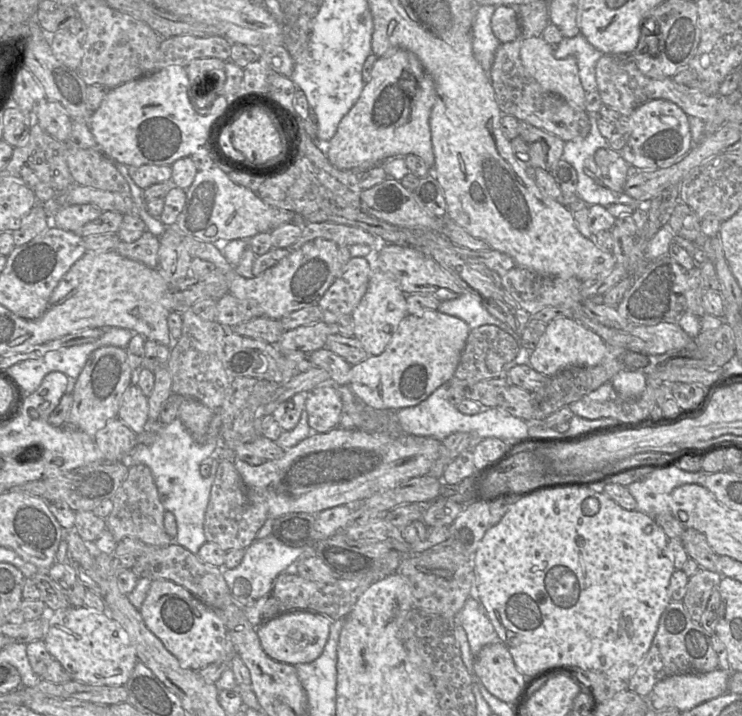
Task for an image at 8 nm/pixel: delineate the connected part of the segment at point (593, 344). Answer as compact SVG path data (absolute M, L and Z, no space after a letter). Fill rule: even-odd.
M559 318L547 323L544 334L530 353L529 365L548 377L568 367L595 366L606 356L607 345L600 336L571 318Z

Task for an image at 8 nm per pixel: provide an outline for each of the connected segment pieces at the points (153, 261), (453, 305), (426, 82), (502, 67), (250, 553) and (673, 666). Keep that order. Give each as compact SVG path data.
M146 231L132 243L119 241L112 249L119 255L137 261L149 268L158 268L159 237Z
M464 291L458 298L442 301L437 311L463 320L471 330L483 325L494 325L519 340L517 333L509 325L492 316L475 294Z
M399 49L379 57L371 69L370 79L346 115L338 124L335 135L325 144L325 155L329 162L339 170L359 171L394 157L409 154L420 157L427 167L434 165L429 118L435 100L433 80L423 68L419 59L410 51Z
M522 40L501 43L495 52L488 76L495 92L498 106L503 115L513 115L519 121L554 134L567 142L586 137L591 130L591 122L585 110L575 109L564 98L545 90L524 68L520 59Z
M273 536L254 541L245 549L244 557L236 568L224 569L223 577L229 587L233 604L246 609L257 599L264 596L271 588L275 579L303 555L315 555L312 546L289 547L282 544Z
M682 601L670 602L662 612L651 646L644 659L628 678L628 690L648 698L660 680L685 673L707 673L718 669L718 656L711 635L694 621Z

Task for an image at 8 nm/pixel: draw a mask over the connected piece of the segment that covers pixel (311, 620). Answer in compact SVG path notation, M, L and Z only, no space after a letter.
M293 611L274 617L256 628L265 653L278 662L299 665L315 661L323 652L329 638L332 620L309 611Z

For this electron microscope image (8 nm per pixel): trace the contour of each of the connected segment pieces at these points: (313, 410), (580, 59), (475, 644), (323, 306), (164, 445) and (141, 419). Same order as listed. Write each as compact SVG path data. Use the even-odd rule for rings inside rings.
M318 386L307 393L308 424L316 433L326 433L340 424L343 403L336 387Z
M580 33L572 38L563 38L553 53L556 59L566 59L568 56L576 58L580 81L587 93L597 91L595 66L603 55Z
M471 597L455 616L455 624L464 629L474 656L478 655L483 647L500 642L481 604Z
M351 257L317 304L326 324L333 326L341 317L351 316L367 291L371 274L366 258Z
M178 418L168 425L158 427L150 442L137 444L123 461L128 463L128 466L142 464L150 468L164 509L171 512L176 519L177 535L173 540L174 543L194 554L197 554L200 547L207 541L204 534L205 512L216 467L219 464L212 459L213 451L221 442L224 442L223 435L230 426L224 424L221 436L215 441L198 442ZM202 463L209 464L211 467L208 477L200 472Z
M133 382L121 397L117 418L127 424L137 435L143 433L148 427L148 397Z

